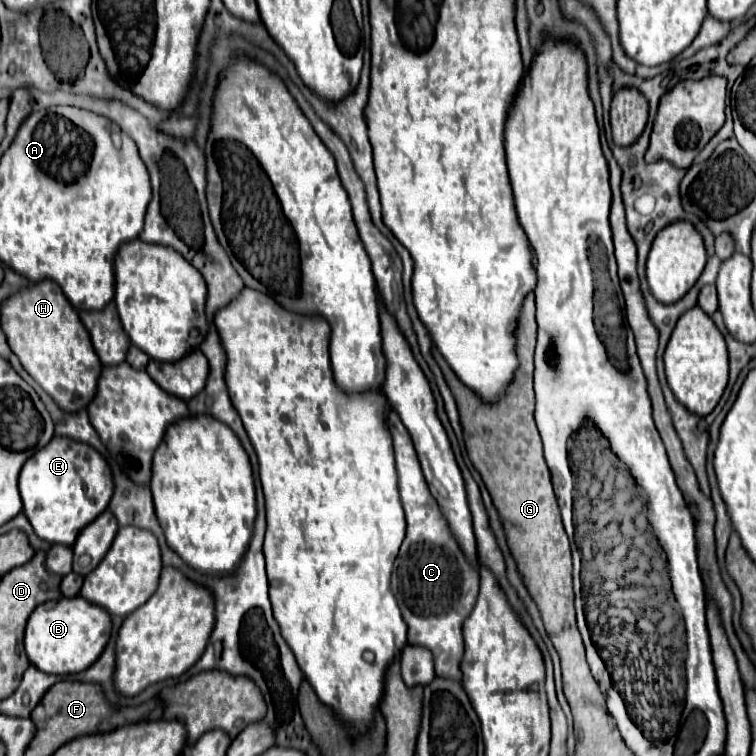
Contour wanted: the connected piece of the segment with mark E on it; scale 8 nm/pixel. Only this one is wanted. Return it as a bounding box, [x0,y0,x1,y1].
[19,436,113,546]

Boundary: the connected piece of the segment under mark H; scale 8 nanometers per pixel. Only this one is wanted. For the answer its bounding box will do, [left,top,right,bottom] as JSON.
[1,280,101,412]

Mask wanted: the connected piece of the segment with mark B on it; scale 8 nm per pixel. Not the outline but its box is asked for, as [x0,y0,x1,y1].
[25,598,111,674]

